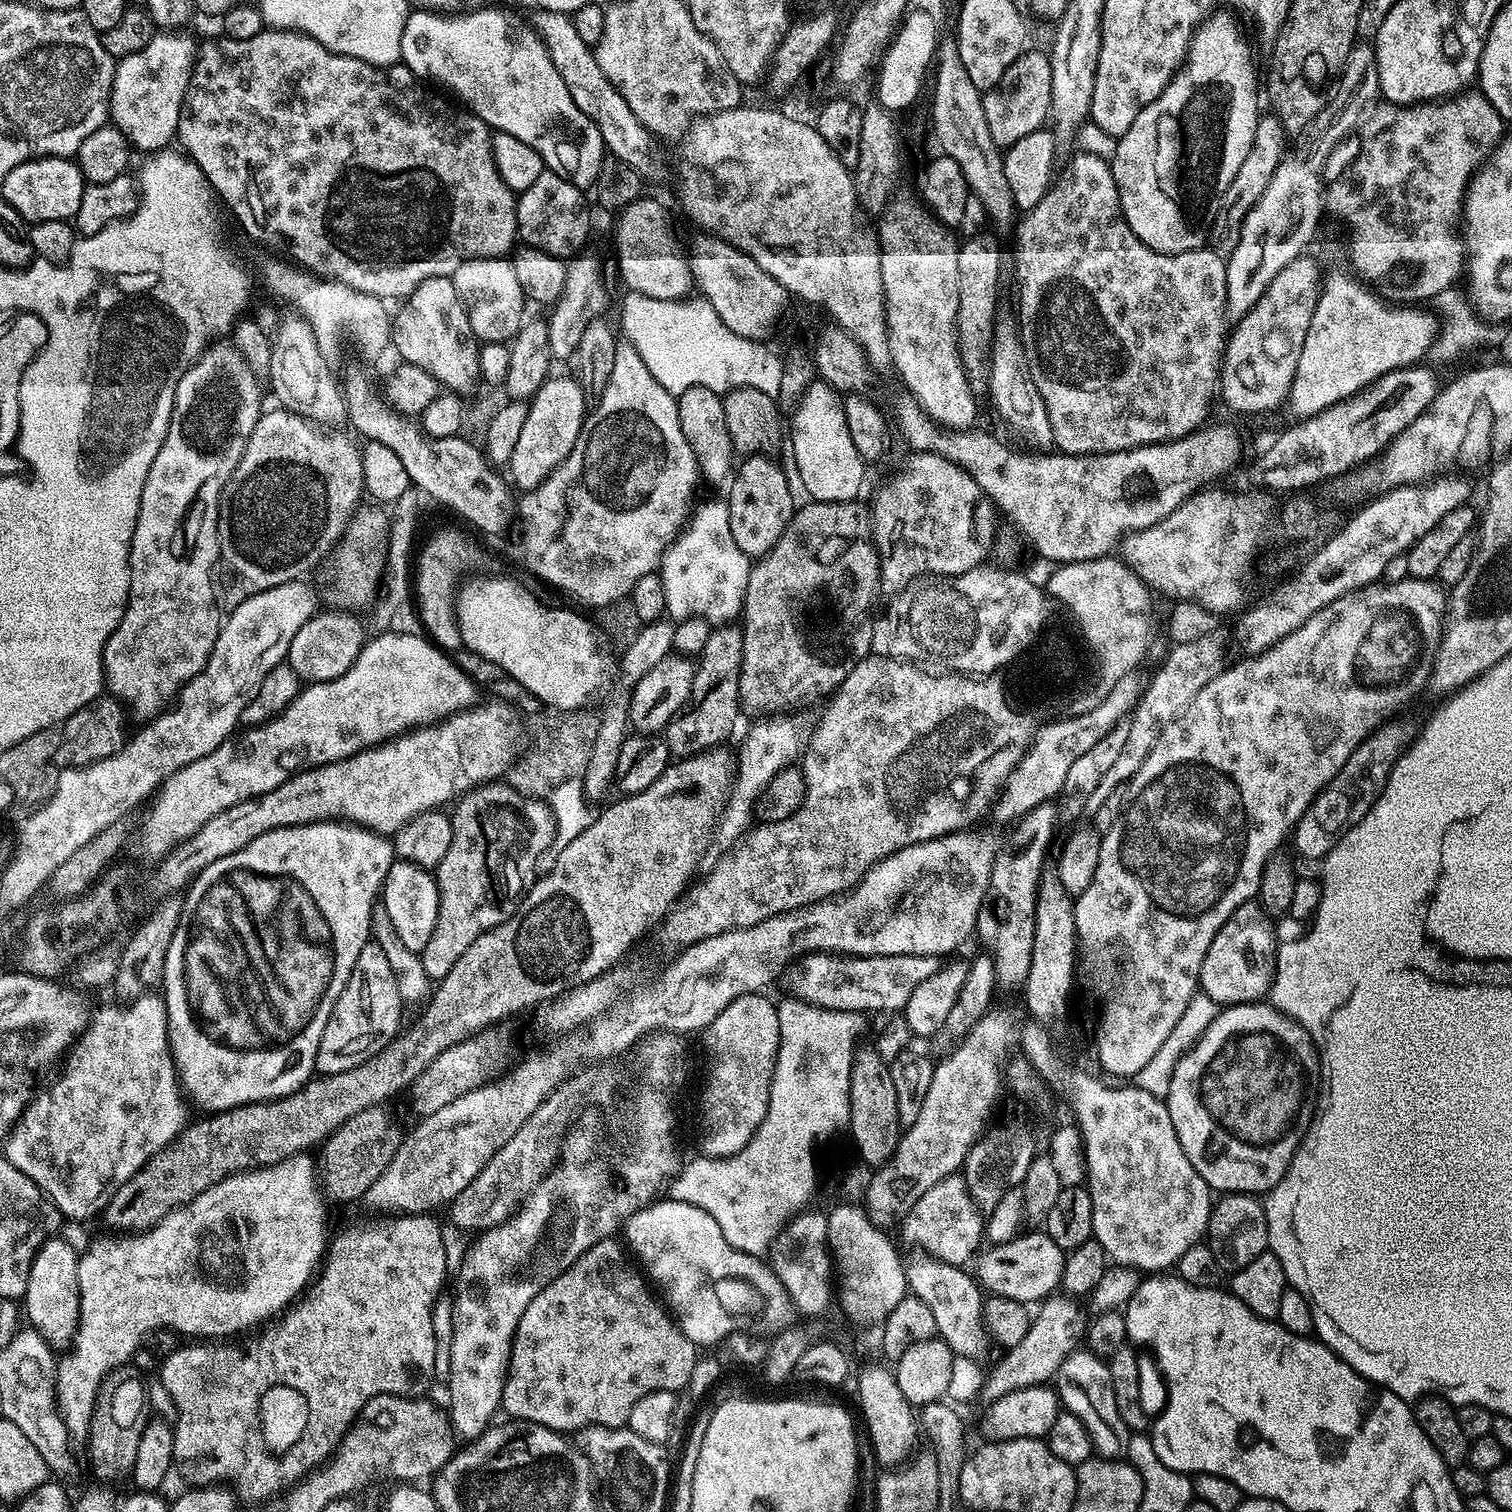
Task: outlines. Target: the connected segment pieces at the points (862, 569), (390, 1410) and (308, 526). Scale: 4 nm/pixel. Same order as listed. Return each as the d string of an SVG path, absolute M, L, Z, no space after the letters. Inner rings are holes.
M856 500L842 502L808 502L805 508L797 507L792 513L792 520L786 526L782 538L778 538L776 545L752 564L752 572L748 576L748 585L744 595L744 610L742 613L742 666L740 667L740 707L745 713L757 712L757 717L772 718L777 714L788 714L791 708L796 708L809 696L816 700L819 696L827 697L836 691L840 684L858 666L860 660L865 660L872 652L872 603L880 589L880 556L876 552L876 545L872 543L872 525L870 512Z
M380 1393L372 1396L366 1406L363 1407L361 1417L368 1418L369 1422L357 1421L349 1428L346 1435L337 1445L335 1452L327 1463L332 1467L332 1492L336 1498L354 1494L364 1482L364 1480L376 1468L390 1468L391 1472L404 1482L418 1482L420 1478L429 1479L432 1475L441 1471L452 1456L456 1446L455 1435L446 1436L442 1434L440 1426L436 1420L428 1414L428 1408L420 1398L412 1399L406 1396L394 1397Z
M265 411L254 426L220 502L219 559L240 579L244 596L299 581L303 572L310 571L320 559L323 561L337 547L339 536L343 532L345 535L346 525L357 507L356 499L365 487L361 449L352 448L350 437L343 436L340 430L321 430L295 411L277 411Z

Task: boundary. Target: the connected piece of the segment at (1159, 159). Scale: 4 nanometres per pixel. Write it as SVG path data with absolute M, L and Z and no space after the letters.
M1213 11L1192 33L1186 55L1172 73L1172 80L1140 111L1138 118L1130 122L1130 130L1119 136L1116 153L1110 161L1124 221L1146 246L1162 253L1182 253L1205 247L1206 236L1202 229L1216 212L1220 195L1232 187L1234 174L1238 174L1246 154L1250 154L1254 130L1262 115L1260 100L1262 104L1261 93L1260 96L1256 93L1252 48L1239 22L1228 12Z

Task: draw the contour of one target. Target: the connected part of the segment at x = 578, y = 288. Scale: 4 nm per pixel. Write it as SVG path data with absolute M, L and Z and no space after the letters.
M577 254L567 261L564 289L555 300L552 316L547 317L550 330L550 350L553 361L566 362L570 354L574 354L574 346L582 338L582 330L590 326L590 322L601 319L608 308L608 284L604 281L604 268L596 256Z

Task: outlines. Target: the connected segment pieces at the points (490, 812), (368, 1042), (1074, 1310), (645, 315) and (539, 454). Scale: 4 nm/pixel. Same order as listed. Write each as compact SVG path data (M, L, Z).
M507 782L479 784L459 797L454 807L456 809L450 812L450 850L446 850L446 858L442 858L440 865L434 869L438 886L438 922L434 926L434 934L430 934L430 942L426 942L419 953L425 974L432 982L442 981L446 974L450 974L450 966L462 958L466 946L470 946L478 934L486 934L486 930L506 922L516 913L530 882L537 879L538 858L553 847L556 839L555 820L544 820L545 801L516 792Z
M373 942L362 946L362 954L358 954L358 962L354 962L350 978L330 1014L330 1022L326 1022L326 1030L322 1030L316 1072L322 1076L342 1074L342 1070L354 1070L354 1066L376 1056L401 1031L400 1007L398 985L382 948Z
M1053 1294L1043 1301L1035 1309L1037 1312L1034 1312L1032 1324L1026 1330L1026 1338L1022 1338L1018 1346L1007 1349L1003 1353L1004 1360L998 1361L992 1372L990 1370L985 1375L979 1399L991 1402L1019 1388L1047 1385L1062 1362L1066 1362L1068 1355L1077 1351L1078 1345L1085 1339L1086 1318L1084 1320L1084 1312L1076 1304L1079 1303L1067 1294Z
M631 290L623 294L619 331L622 336L624 331L623 339L638 350L638 358L646 362L646 370L650 370L671 396L680 396L690 386L706 386L706 390L721 394L733 392L735 388L753 388L773 398L779 397L783 359L775 356L767 343L734 334L718 318L708 300L659 300Z
M553 375L545 380L532 397L526 414L526 426L522 426L522 434L514 445L514 454L508 460L512 480L523 490L537 488L568 457L584 424L586 401L582 390L571 375L563 375Z

